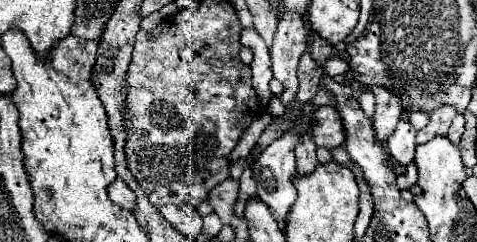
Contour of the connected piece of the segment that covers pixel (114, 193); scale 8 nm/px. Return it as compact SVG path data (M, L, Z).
M116 177L116 181L112 181L108 187L106 187L106 191L108 191L108 197L110 197L110 201L114 201L116 205L120 205L122 209L134 209L134 205L136 205L136 197L134 197L134 191L120 179L120 177Z

